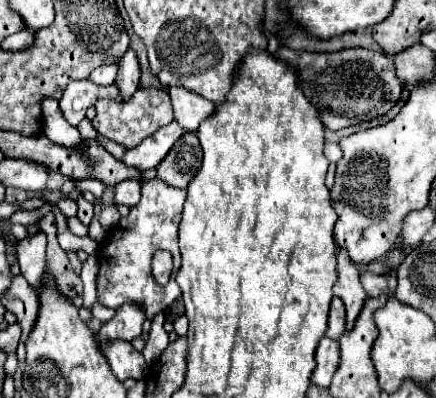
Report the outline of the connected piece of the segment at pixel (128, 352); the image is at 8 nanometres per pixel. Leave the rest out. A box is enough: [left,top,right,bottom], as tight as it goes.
[104,340,148,382]

